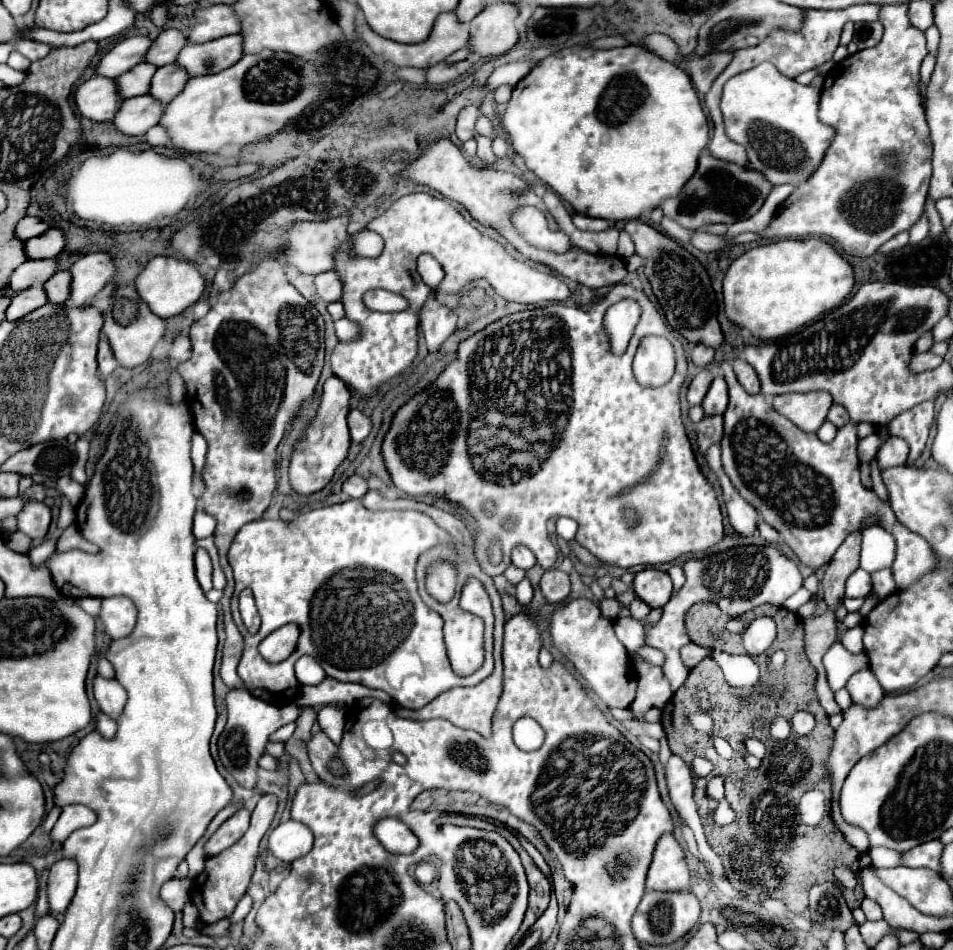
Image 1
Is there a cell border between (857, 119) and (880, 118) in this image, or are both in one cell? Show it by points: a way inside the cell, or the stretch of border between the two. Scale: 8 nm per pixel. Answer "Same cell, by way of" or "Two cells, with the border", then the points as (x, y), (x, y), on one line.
Same cell, by way of (872, 112)

